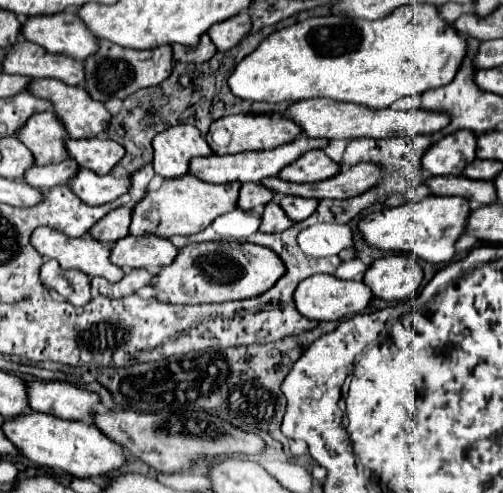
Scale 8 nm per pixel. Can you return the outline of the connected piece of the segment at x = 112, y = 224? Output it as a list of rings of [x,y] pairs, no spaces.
[[[121,206],[115,208],[113,212],[105,214],[93,228],[89,228],[89,234],[101,242],[117,242],[119,238],[129,234],[129,220],[131,220],[131,208]]]

